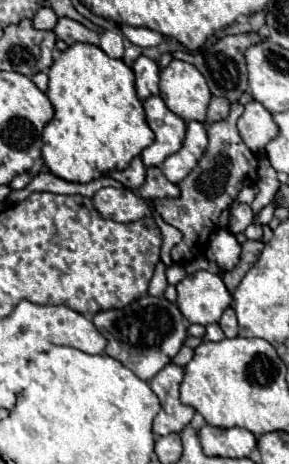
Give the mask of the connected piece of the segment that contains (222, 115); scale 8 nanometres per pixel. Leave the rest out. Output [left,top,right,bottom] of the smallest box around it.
[206,97,230,123]

